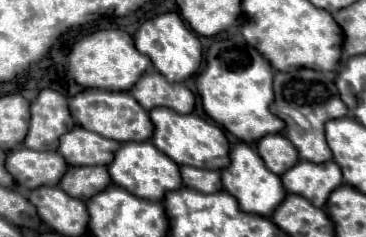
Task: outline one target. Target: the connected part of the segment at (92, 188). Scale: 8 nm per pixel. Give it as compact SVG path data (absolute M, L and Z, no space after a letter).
M107 166L69 168L63 180L59 182L59 188L63 188L69 196L81 200L93 198L93 194L99 194L101 190L105 190L105 186L111 186Z

